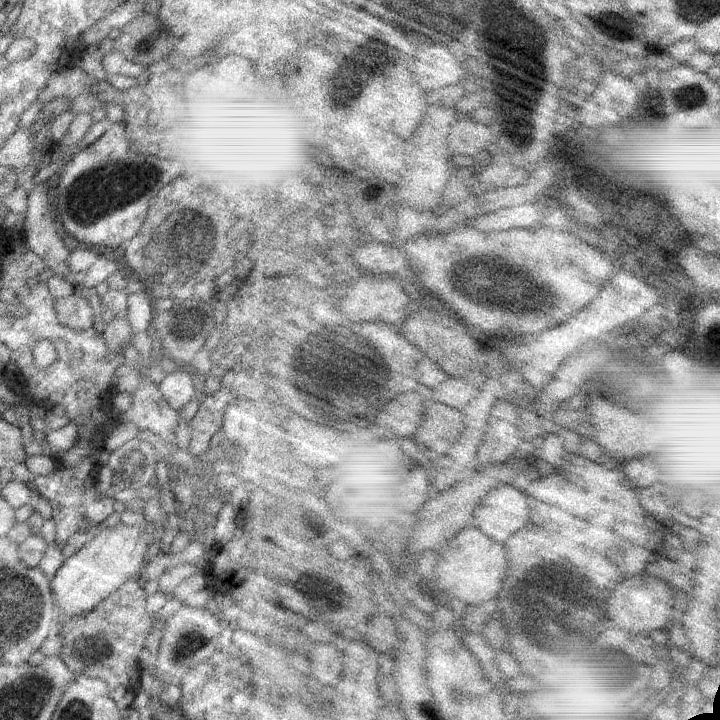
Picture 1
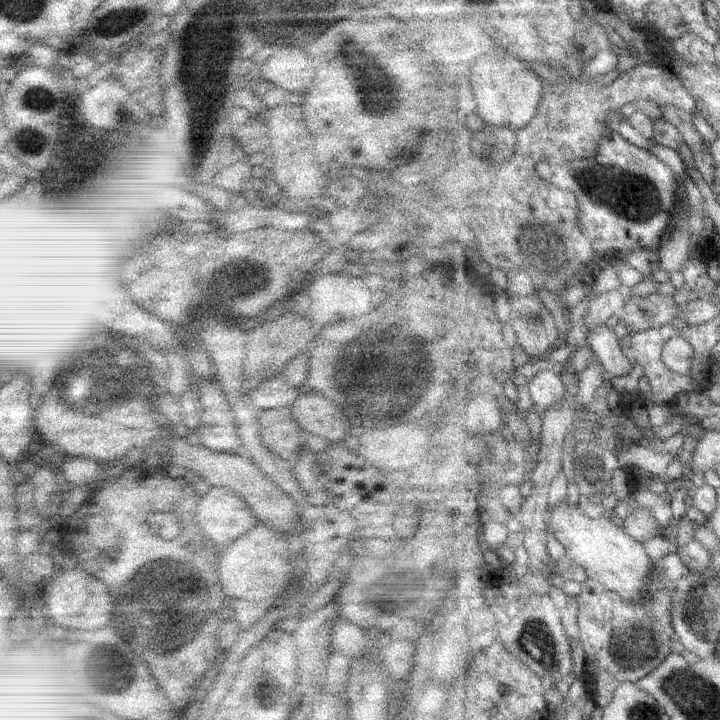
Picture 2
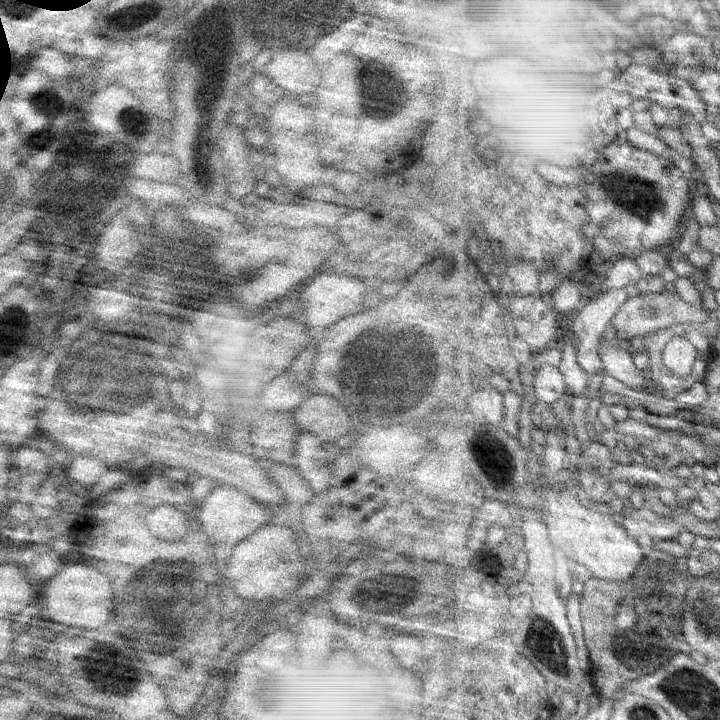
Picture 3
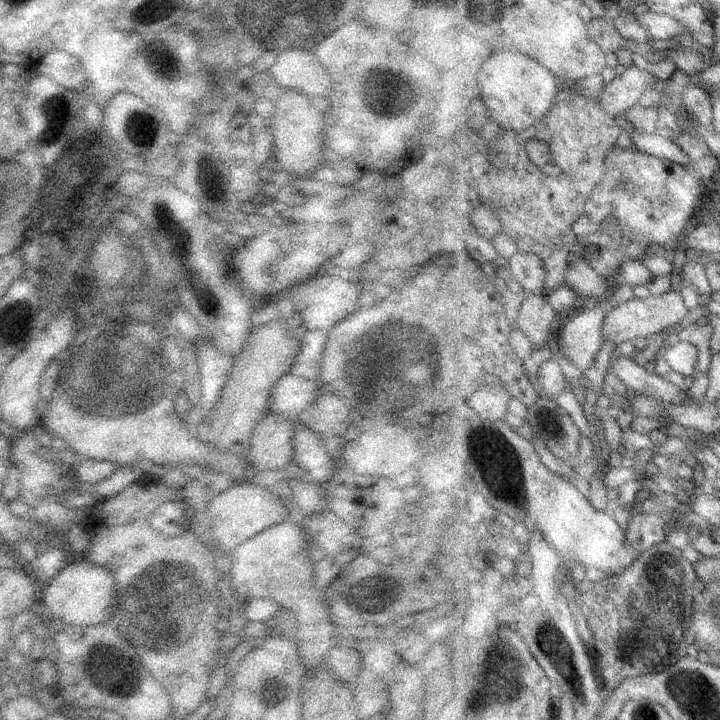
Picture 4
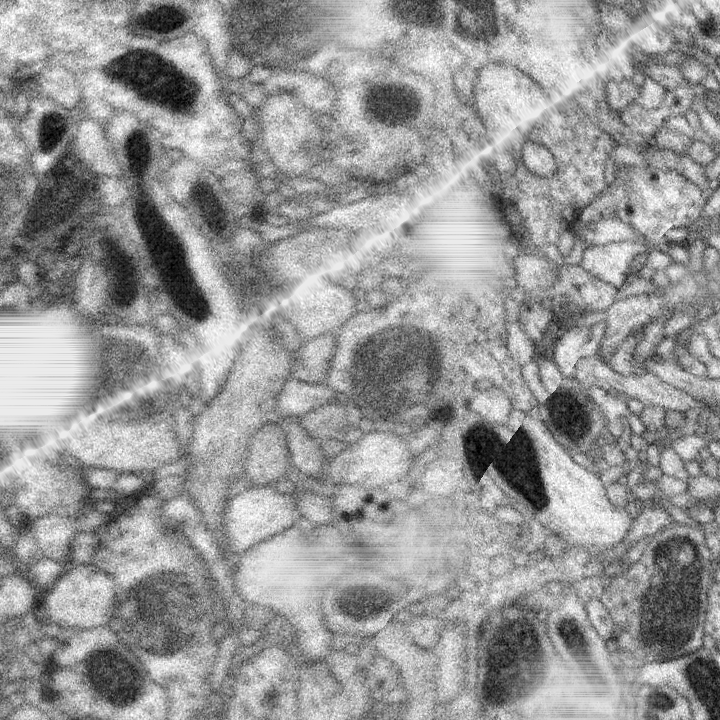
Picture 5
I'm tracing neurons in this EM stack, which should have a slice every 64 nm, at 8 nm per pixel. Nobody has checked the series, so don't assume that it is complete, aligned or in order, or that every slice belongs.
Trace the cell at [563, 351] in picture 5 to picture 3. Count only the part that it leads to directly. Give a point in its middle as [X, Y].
[589, 325]

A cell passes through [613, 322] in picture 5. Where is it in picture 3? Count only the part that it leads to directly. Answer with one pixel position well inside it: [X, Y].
[647, 314]

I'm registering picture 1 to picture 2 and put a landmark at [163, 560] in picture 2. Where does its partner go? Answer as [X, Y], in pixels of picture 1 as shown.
[556, 560]

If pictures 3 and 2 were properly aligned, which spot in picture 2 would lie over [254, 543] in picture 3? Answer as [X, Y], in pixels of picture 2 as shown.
[254, 543]

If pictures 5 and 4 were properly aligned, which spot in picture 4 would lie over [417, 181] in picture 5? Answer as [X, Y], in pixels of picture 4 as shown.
[428, 166]

